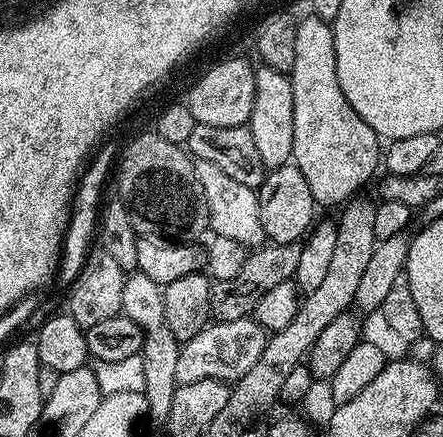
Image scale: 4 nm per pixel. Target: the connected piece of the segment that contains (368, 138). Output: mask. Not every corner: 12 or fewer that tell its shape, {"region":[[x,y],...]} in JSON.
{"region":[[333,26],[296,29],[292,162],[315,204],[349,203],[380,137],[336,77]]}

